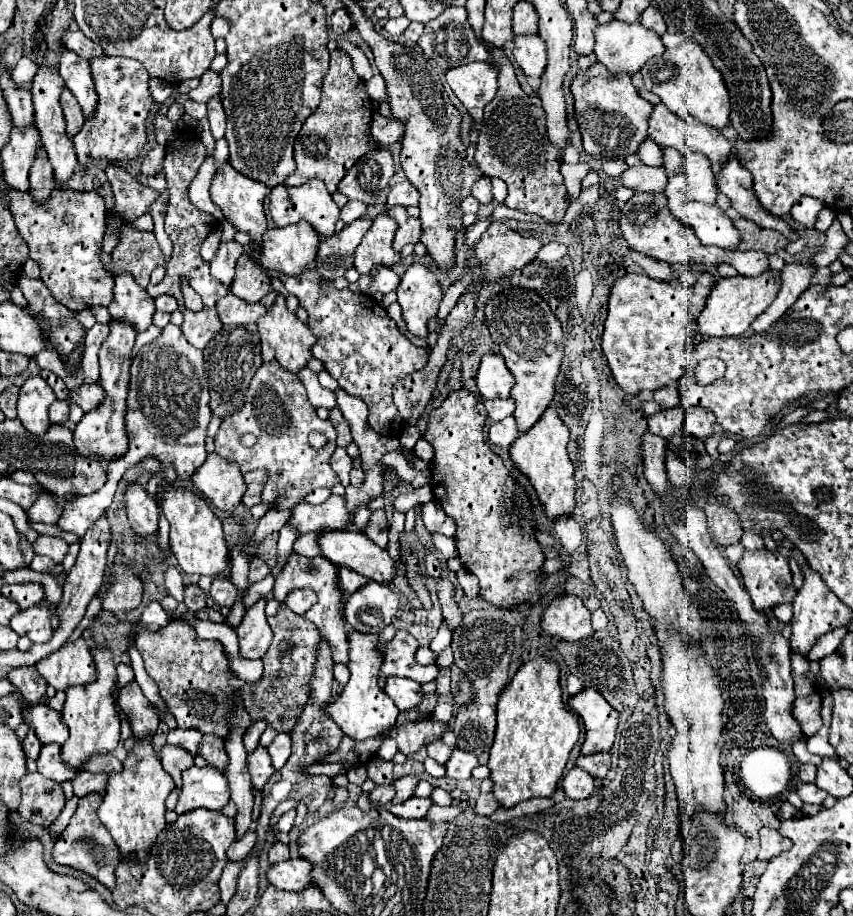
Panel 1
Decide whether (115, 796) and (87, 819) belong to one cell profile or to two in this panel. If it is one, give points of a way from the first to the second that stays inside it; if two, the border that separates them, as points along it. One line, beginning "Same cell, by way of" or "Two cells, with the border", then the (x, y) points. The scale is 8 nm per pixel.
Two cells, with the border (103, 797), (102, 804), (97, 810), (98, 819), (110, 831), (111, 838), (114, 838), (119, 852), (123, 855), (124, 859)

